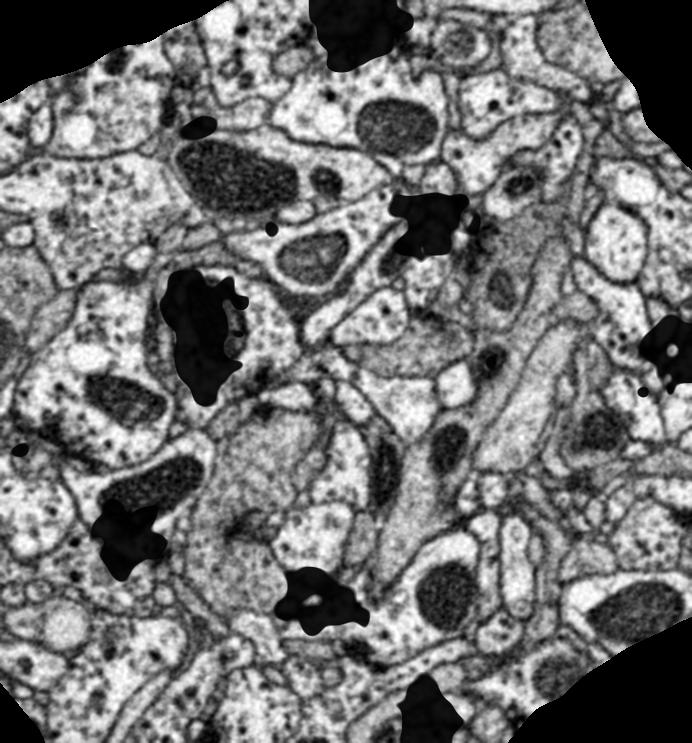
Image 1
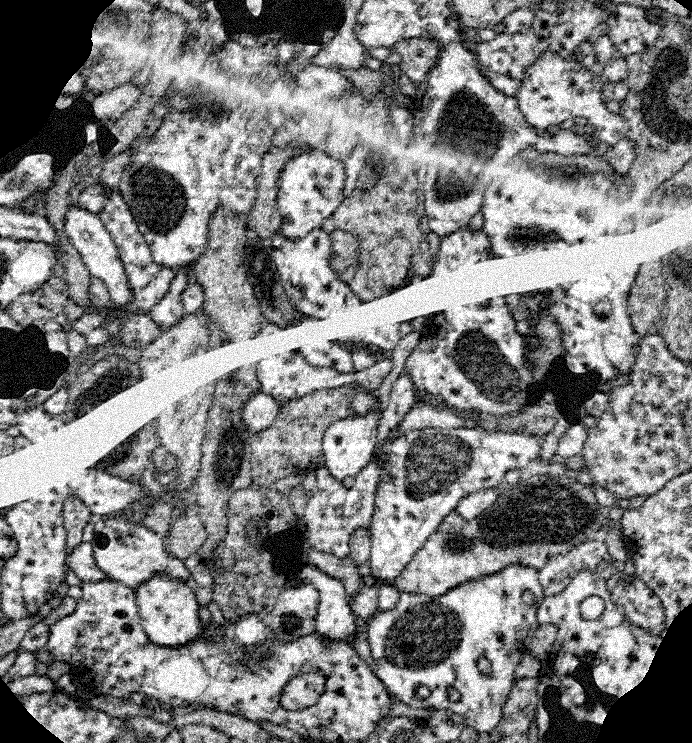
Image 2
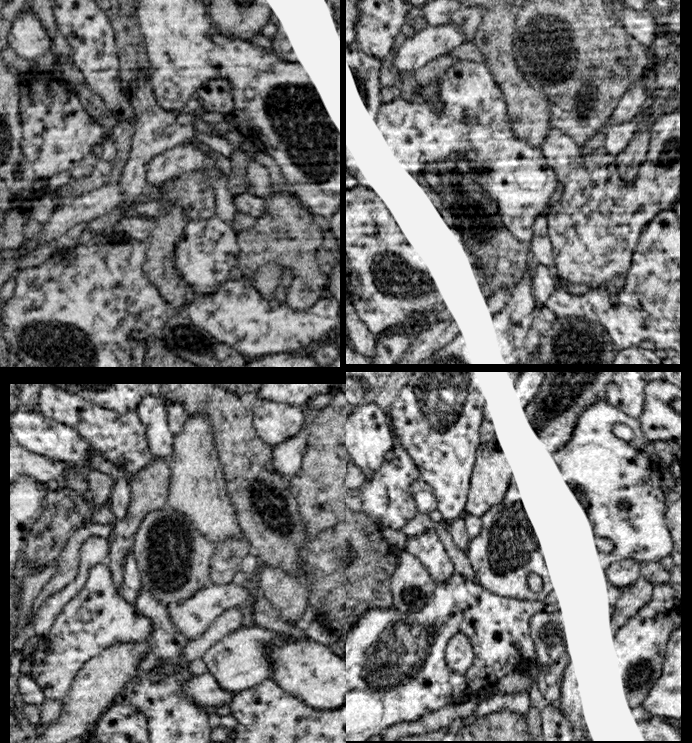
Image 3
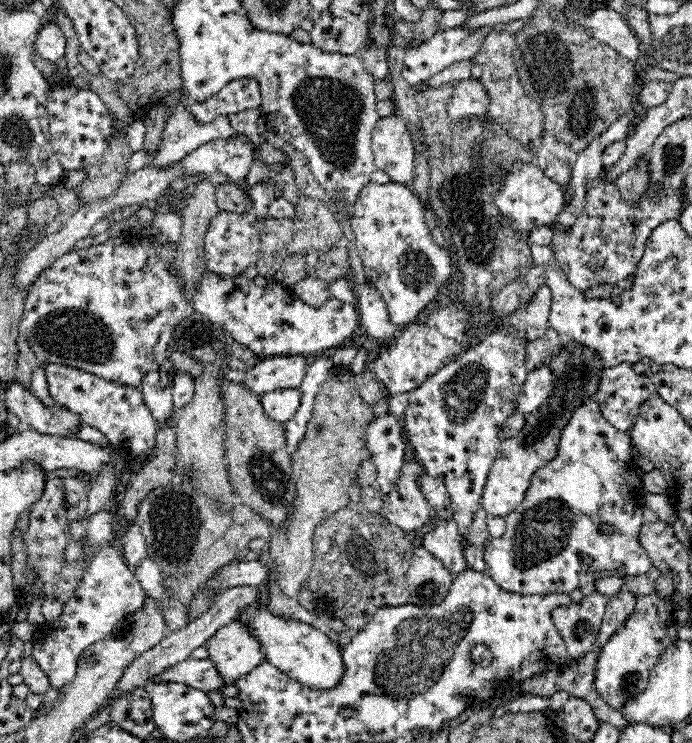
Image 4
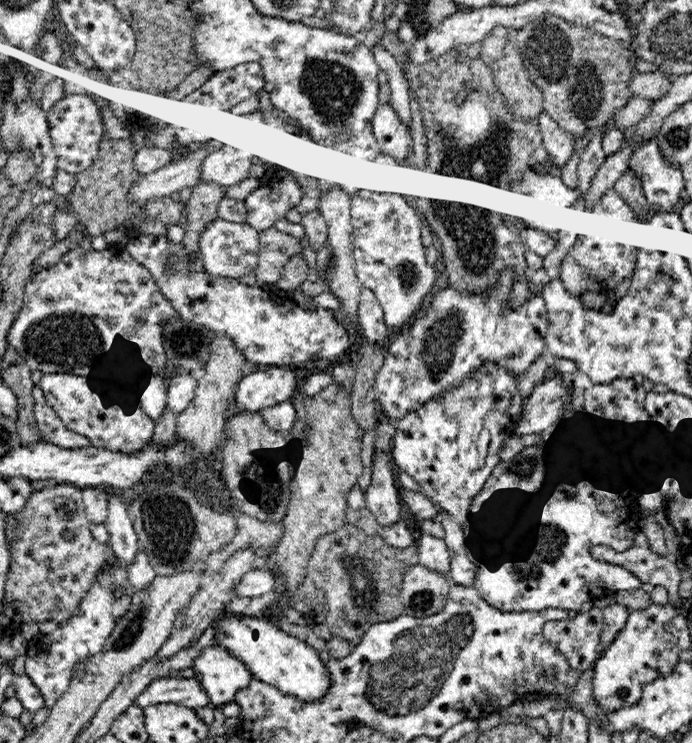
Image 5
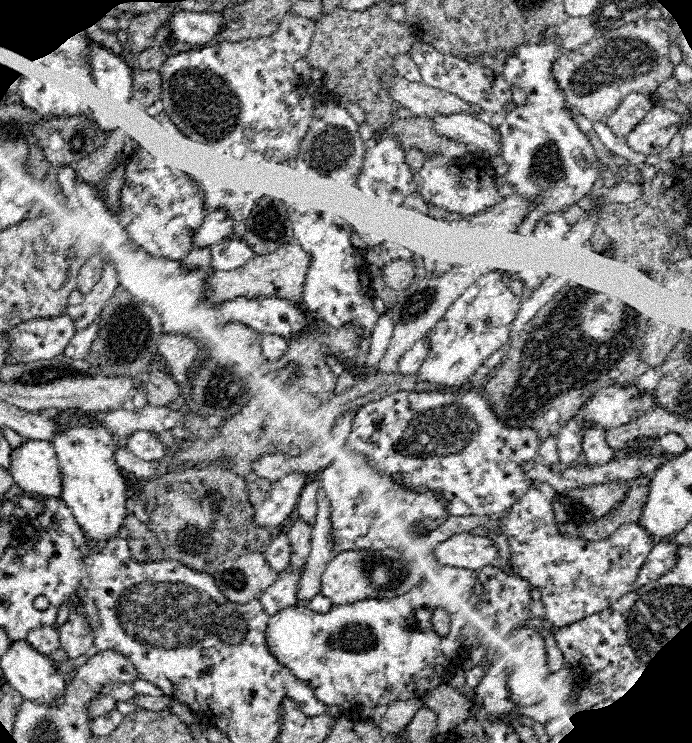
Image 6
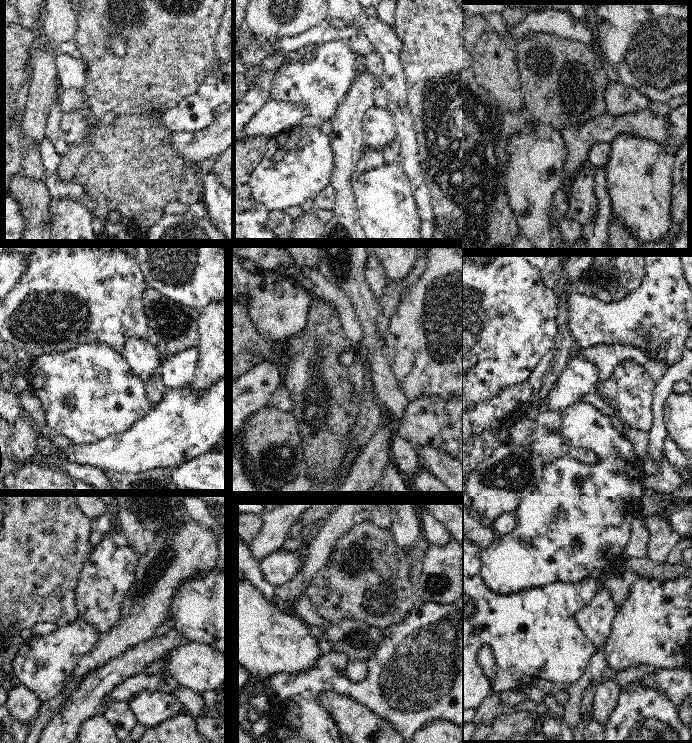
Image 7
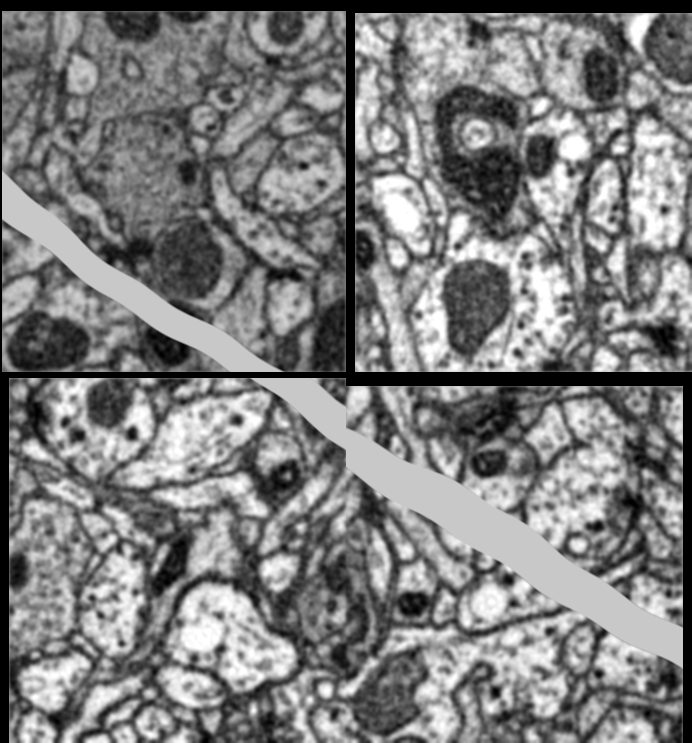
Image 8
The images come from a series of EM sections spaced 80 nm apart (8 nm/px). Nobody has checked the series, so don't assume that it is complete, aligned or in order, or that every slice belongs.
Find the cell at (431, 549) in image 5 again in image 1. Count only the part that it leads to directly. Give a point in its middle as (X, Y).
(475, 164)

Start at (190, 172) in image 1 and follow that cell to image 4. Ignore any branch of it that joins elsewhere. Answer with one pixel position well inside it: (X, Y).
(577, 368)

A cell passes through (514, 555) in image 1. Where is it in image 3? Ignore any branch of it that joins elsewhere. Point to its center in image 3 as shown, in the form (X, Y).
(42, 437)

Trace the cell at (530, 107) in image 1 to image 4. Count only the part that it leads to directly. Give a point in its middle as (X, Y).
(411, 668)

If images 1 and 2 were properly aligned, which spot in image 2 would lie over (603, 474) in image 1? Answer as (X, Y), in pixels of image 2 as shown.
(69, 376)

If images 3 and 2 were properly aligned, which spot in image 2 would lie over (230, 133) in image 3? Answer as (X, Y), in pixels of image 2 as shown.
(400, 97)

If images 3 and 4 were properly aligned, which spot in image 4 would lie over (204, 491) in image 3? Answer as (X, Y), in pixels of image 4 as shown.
(210, 472)

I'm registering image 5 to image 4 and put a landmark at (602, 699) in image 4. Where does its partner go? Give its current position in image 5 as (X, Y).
(598, 714)

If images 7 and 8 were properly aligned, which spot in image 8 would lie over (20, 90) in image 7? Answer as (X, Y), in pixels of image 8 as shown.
(31, 88)

